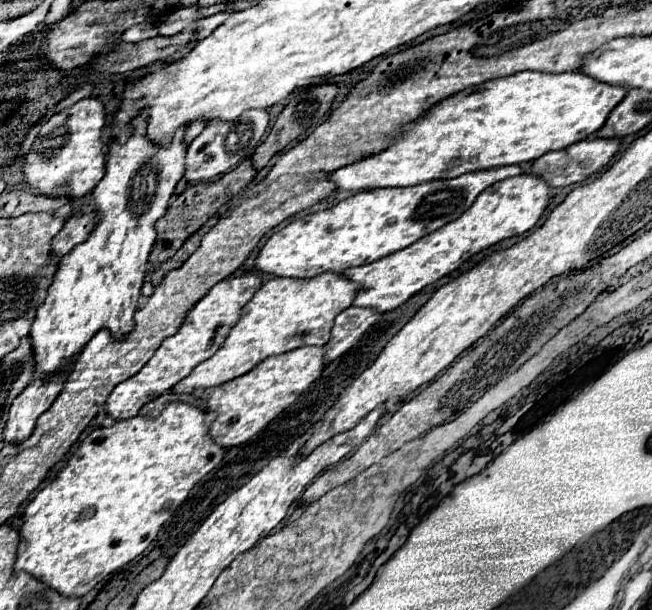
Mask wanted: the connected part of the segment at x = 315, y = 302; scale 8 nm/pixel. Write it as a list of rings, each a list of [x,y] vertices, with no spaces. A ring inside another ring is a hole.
[[[327,272],[309,280],[297,278],[273,278],[263,284],[263,288],[253,296],[253,300],[243,308],[237,328],[219,348],[215,356],[201,362],[173,392],[193,394],[199,388],[211,388],[239,378],[253,370],[269,356],[277,356],[301,346],[325,346],[331,340],[331,328],[337,314],[347,310],[361,284],[345,278],[341,272]]]

